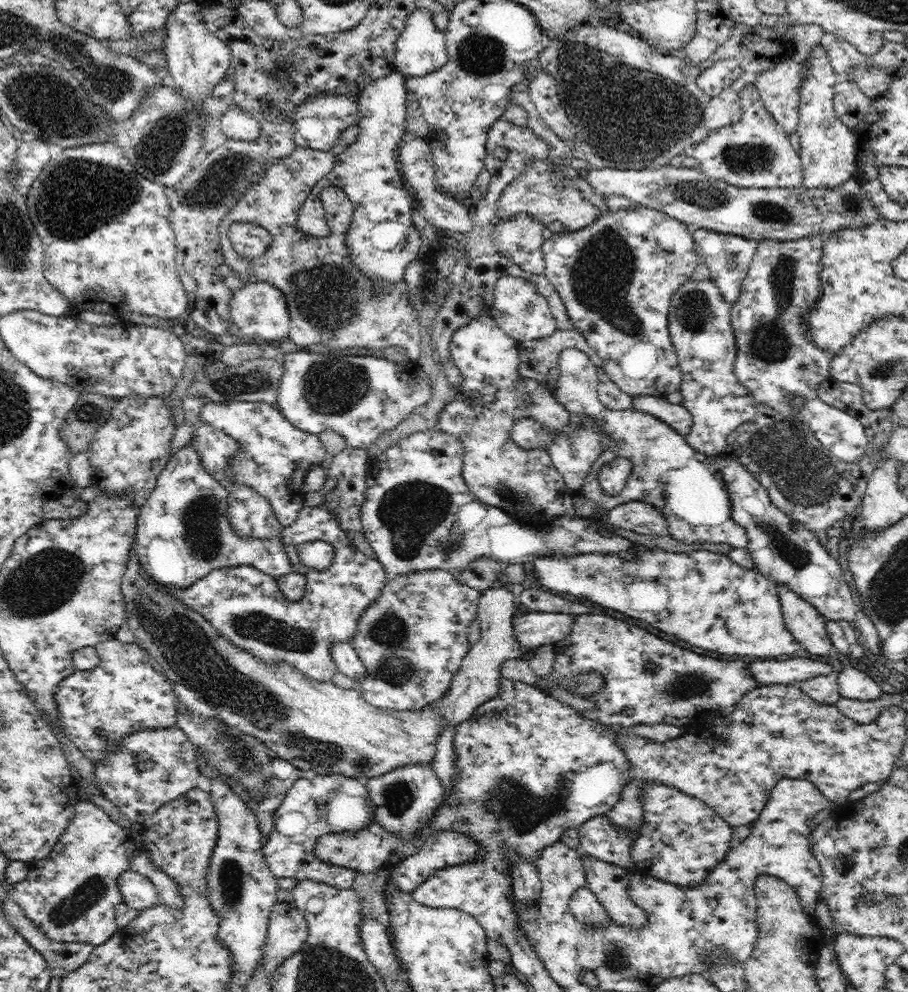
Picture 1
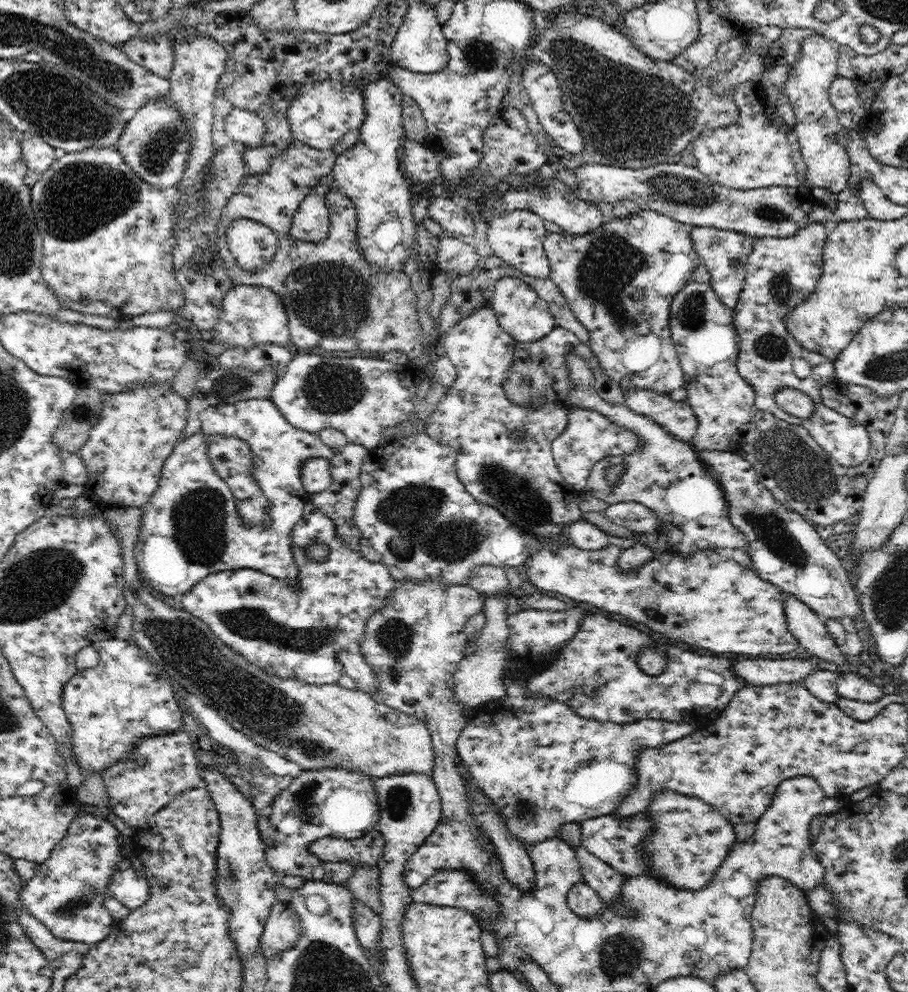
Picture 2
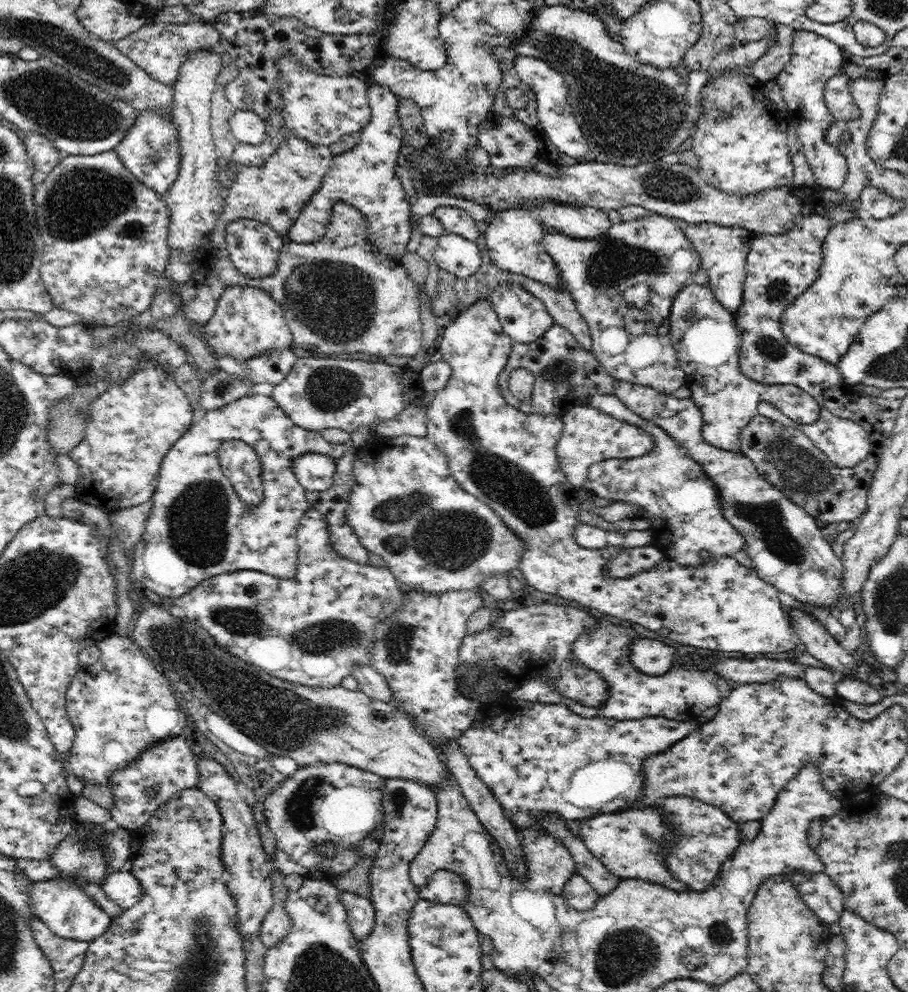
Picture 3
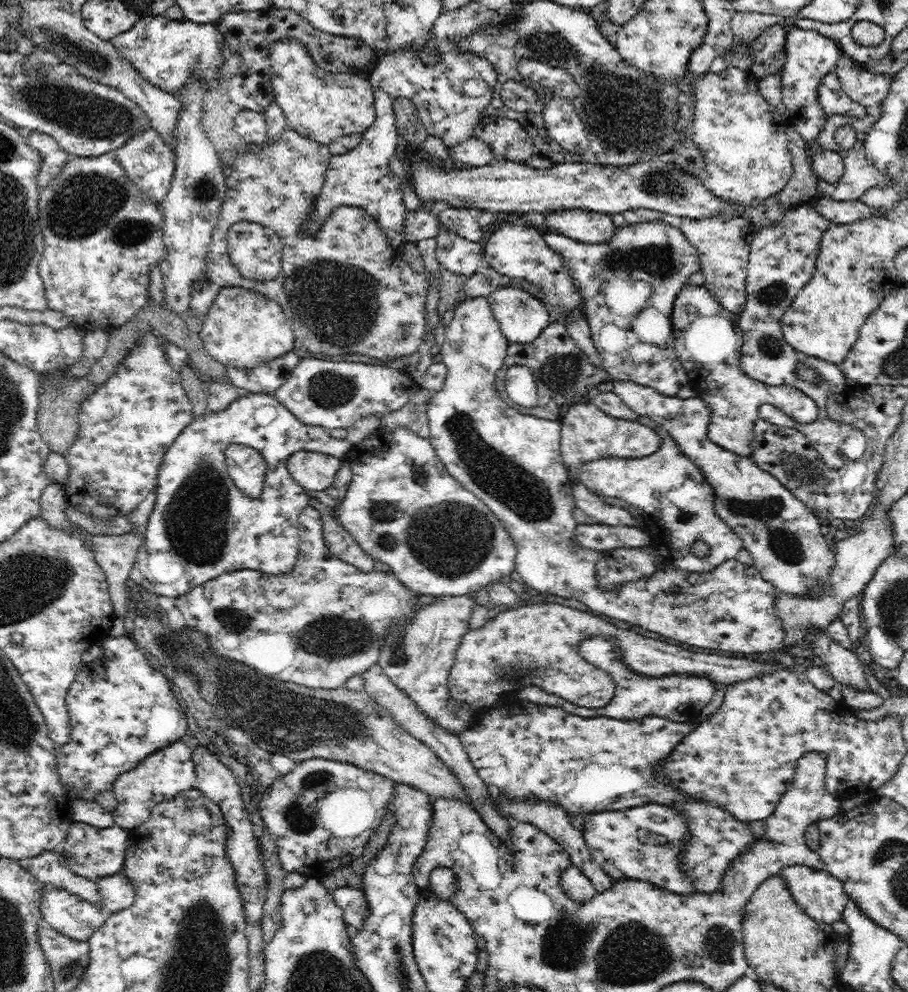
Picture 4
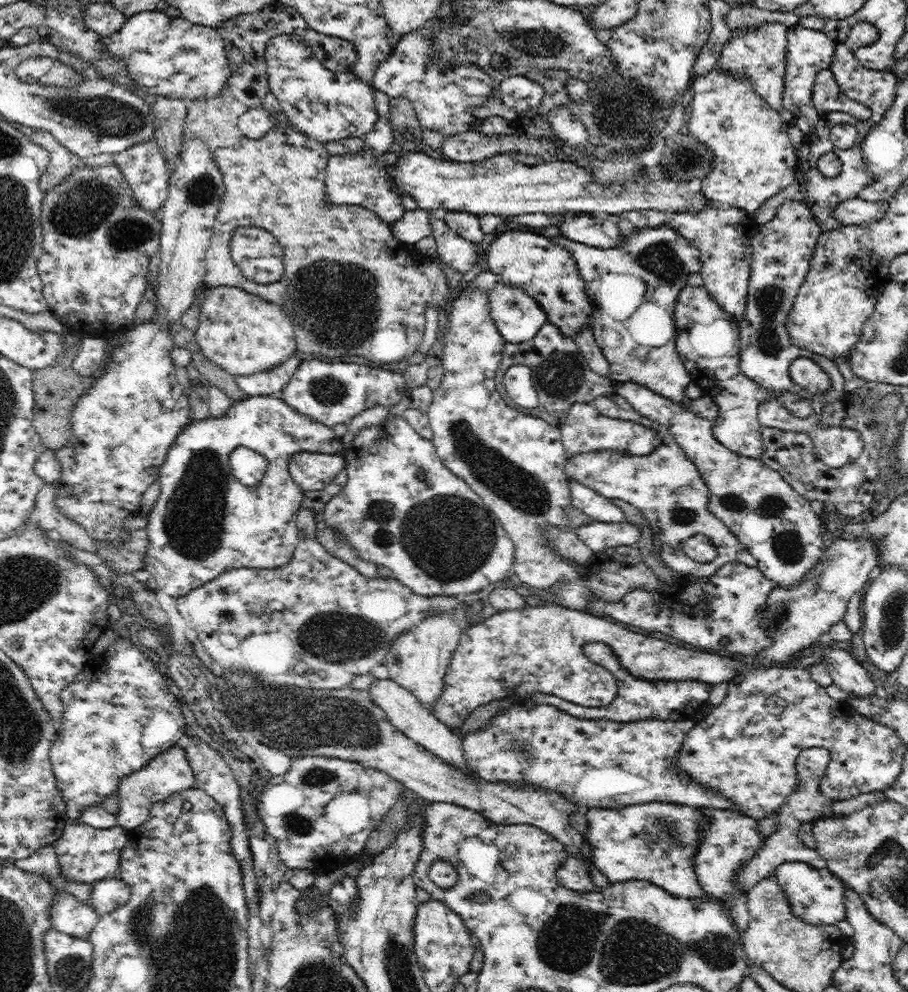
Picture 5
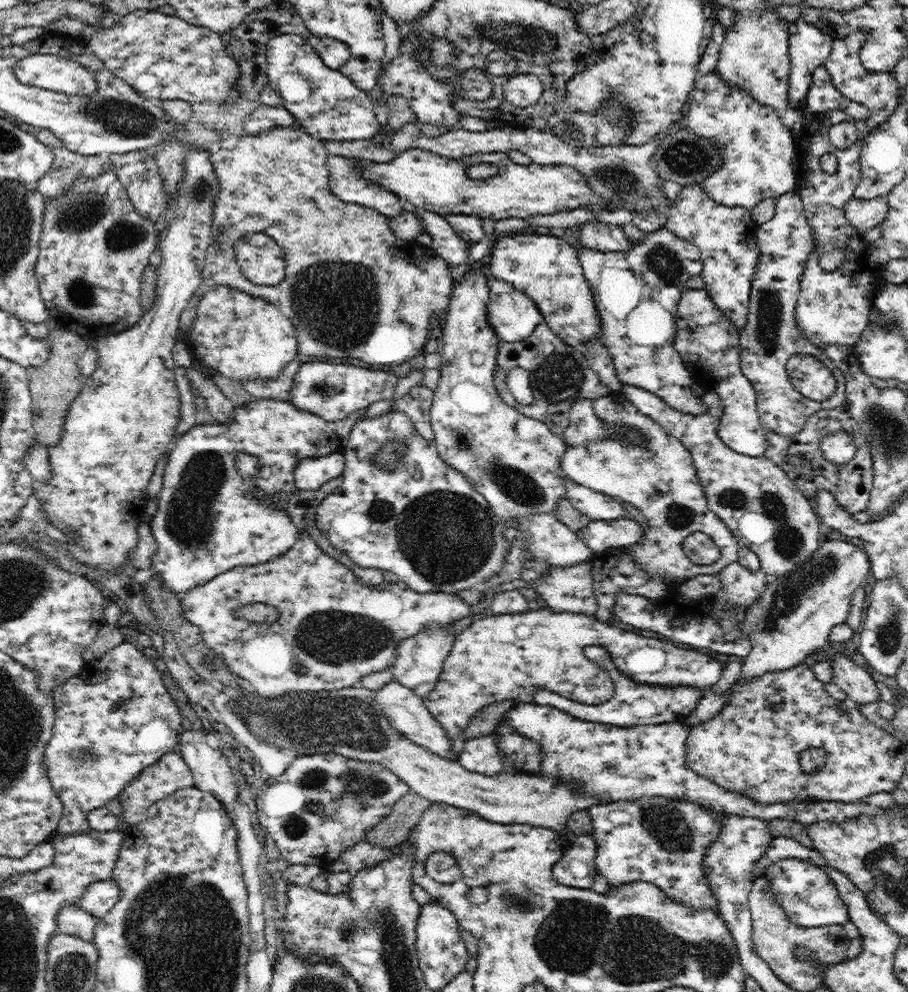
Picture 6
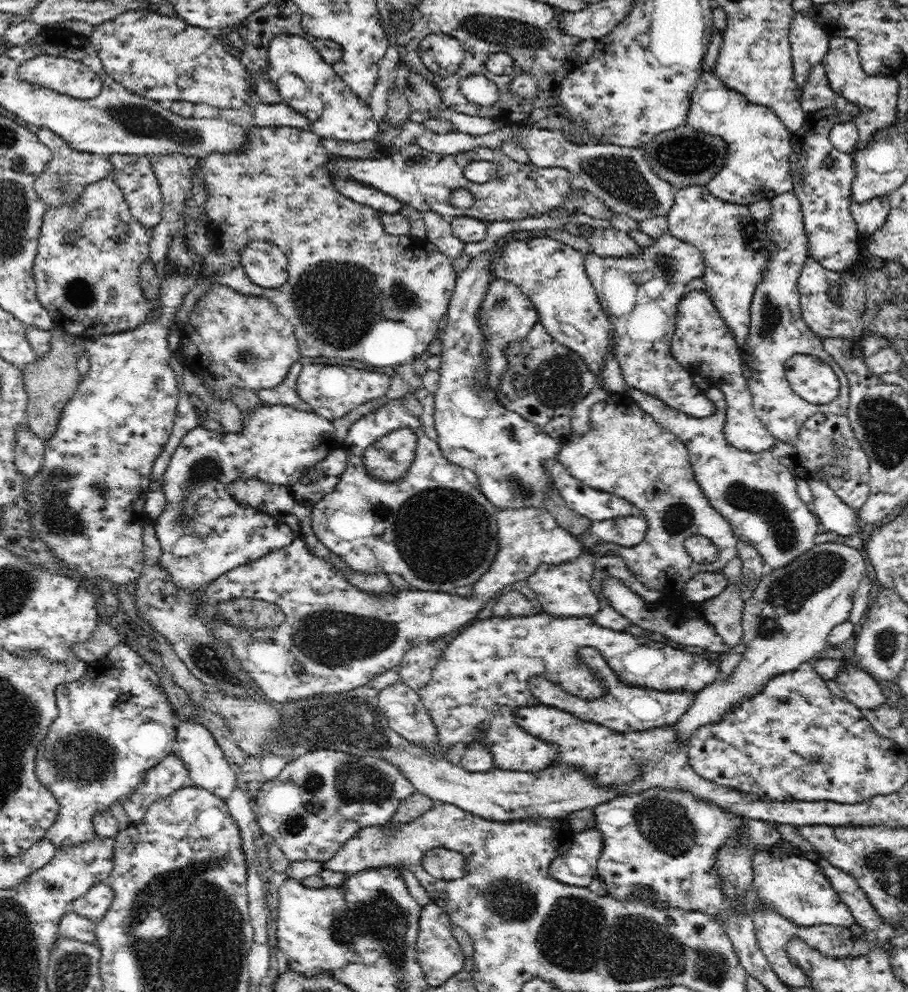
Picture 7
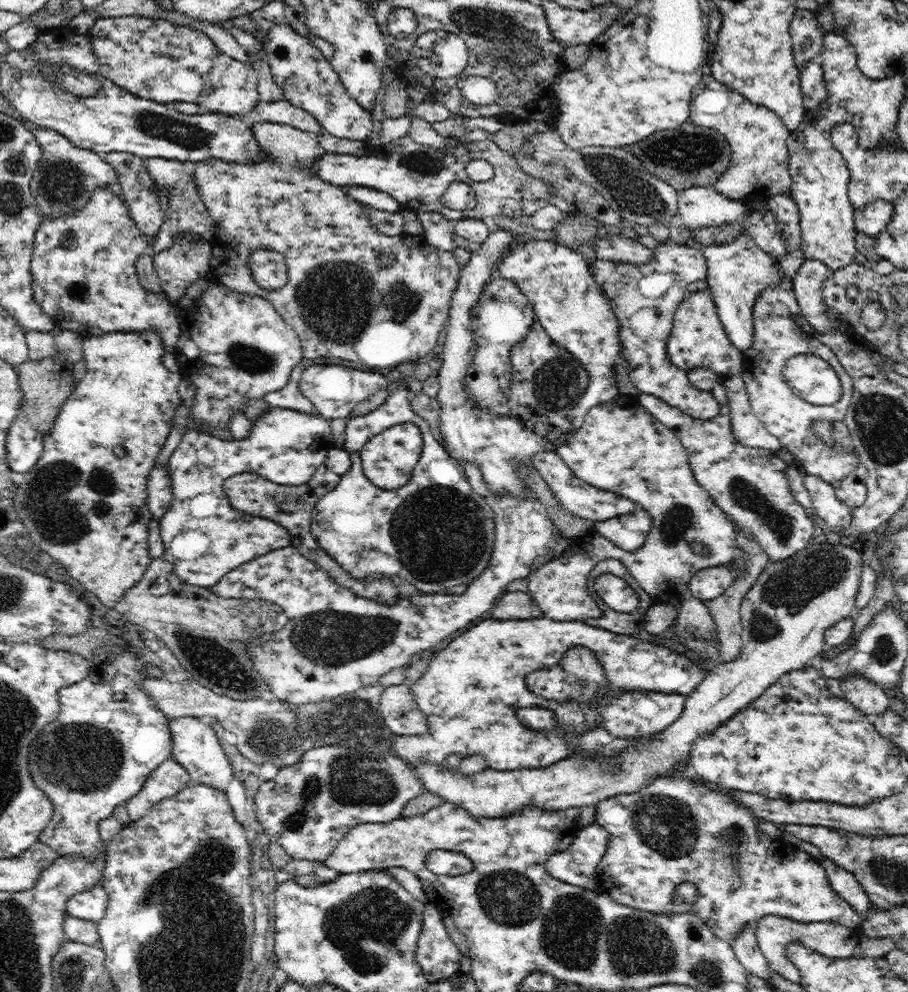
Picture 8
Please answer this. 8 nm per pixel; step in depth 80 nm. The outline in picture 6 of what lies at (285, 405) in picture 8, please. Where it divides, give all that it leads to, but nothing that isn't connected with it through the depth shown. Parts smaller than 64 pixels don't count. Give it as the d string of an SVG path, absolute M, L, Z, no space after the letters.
M294 359L283 368L283 371L275 379L244 381L242 382L243 386L254 398L272 398L291 402L290 389L294 375L298 372L301 364L300 361Z

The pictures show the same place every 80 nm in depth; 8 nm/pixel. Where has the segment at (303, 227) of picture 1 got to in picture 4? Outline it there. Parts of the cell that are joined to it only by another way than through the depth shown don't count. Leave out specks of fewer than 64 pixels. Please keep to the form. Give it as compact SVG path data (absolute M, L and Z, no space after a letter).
M373 87L375 108L374 122L363 132L356 148L340 155L331 155L331 162L325 172L323 188L314 202L314 210L304 224L304 231L316 235L331 213L339 206L347 205L362 208L380 225L394 249L403 249L404 226L407 209L400 181L390 169L390 158L398 154L399 132L393 111L393 98L382 89Z

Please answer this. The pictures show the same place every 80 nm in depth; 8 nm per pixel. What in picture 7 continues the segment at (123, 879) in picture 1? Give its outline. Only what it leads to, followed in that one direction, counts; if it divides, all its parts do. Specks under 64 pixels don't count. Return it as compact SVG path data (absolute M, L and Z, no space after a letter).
M106 882L94 883L84 896L72 900L69 909L90 920L99 922L108 912L112 898L114 898L114 891L110 885Z

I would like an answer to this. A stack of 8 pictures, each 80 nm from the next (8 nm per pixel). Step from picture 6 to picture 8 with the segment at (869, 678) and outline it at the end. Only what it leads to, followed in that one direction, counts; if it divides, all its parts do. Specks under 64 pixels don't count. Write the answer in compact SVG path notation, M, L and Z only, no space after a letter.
M847 676L840 681L843 699L864 713L870 722L888 710L890 700L880 686L864 676Z

